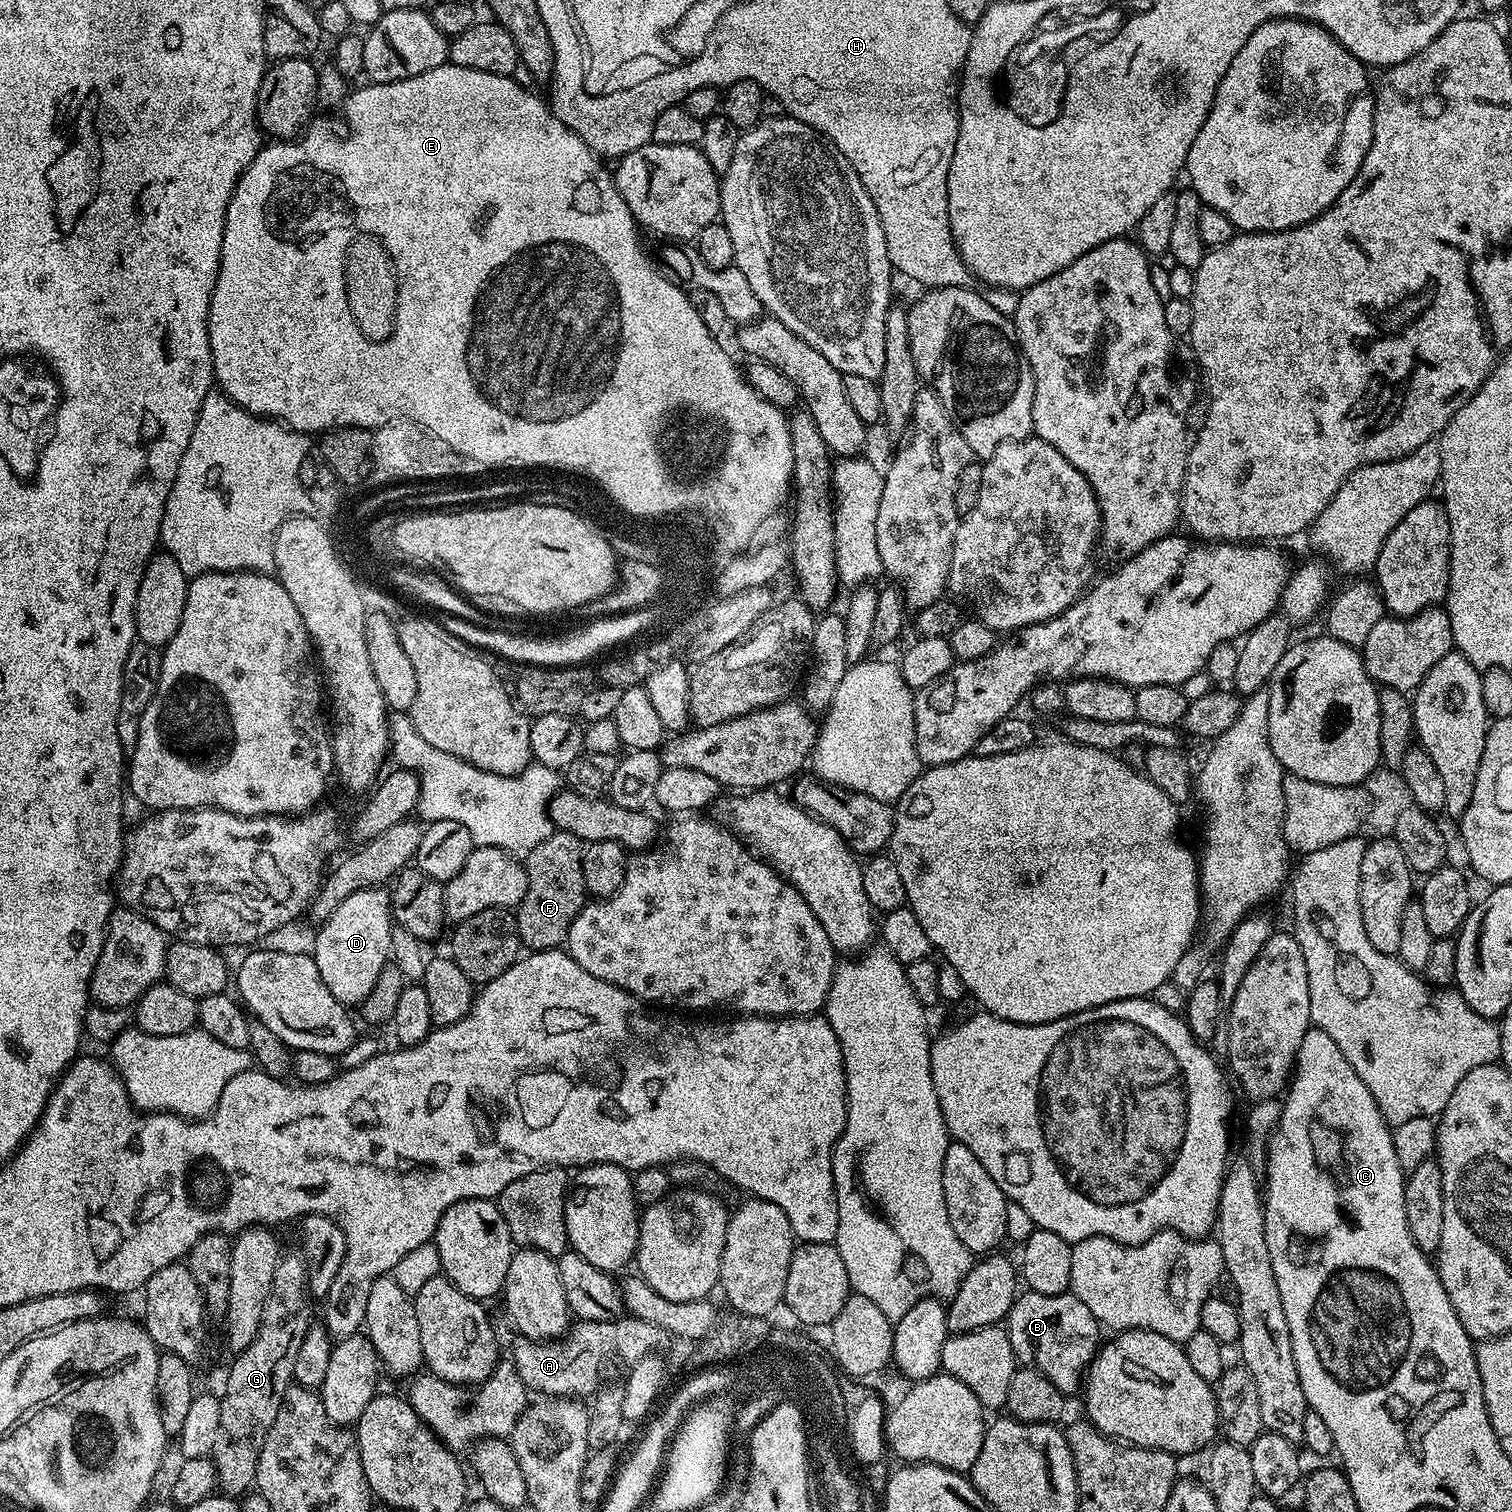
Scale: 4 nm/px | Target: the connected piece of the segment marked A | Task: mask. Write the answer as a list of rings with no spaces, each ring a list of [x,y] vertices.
[[[621,1314],[615,1320],[576,1320],[567,1329],[567,1336],[568,1344],[564,1338],[516,1338],[513,1342],[510,1362],[529,1393],[543,1394],[545,1397],[591,1397],[601,1383],[600,1367],[607,1356],[620,1355],[624,1360],[637,1362],[649,1355],[655,1349],[652,1347],[662,1339],[658,1326],[627,1314]]]

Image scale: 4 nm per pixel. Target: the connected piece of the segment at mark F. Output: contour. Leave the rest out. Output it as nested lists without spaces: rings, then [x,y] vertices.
[[[549,838],[523,861],[528,875],[526,894],[515,909],[520,943],[532,952],[551,952],[567,945],[570,926],[584,909],[586,889],[582,874],[584,848],[575,838]]]

